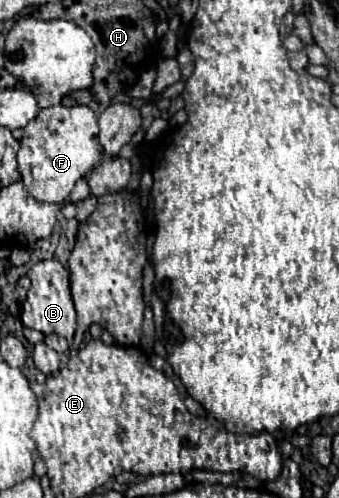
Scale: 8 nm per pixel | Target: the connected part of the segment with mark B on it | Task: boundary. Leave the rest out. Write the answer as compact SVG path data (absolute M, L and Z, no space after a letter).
M42 260L34 264L28 272L32 286L28 290L26 303L21 306L20 319L24 326L38 330L42 334L58 334L64 336L72 344L76 332L76 310L70 296L68 270L58 260Z

